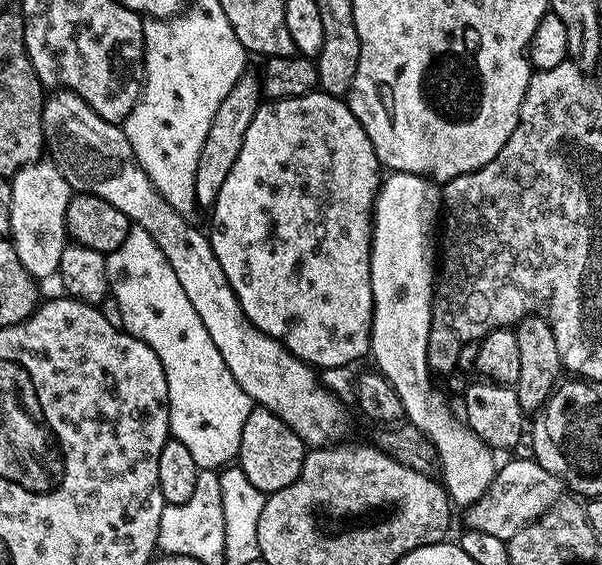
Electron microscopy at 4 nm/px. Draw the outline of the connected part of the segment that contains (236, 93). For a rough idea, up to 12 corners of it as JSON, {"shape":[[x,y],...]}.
{"shape":[[248,71],[209,123],[195,204],[210,210],[261,104]]}

